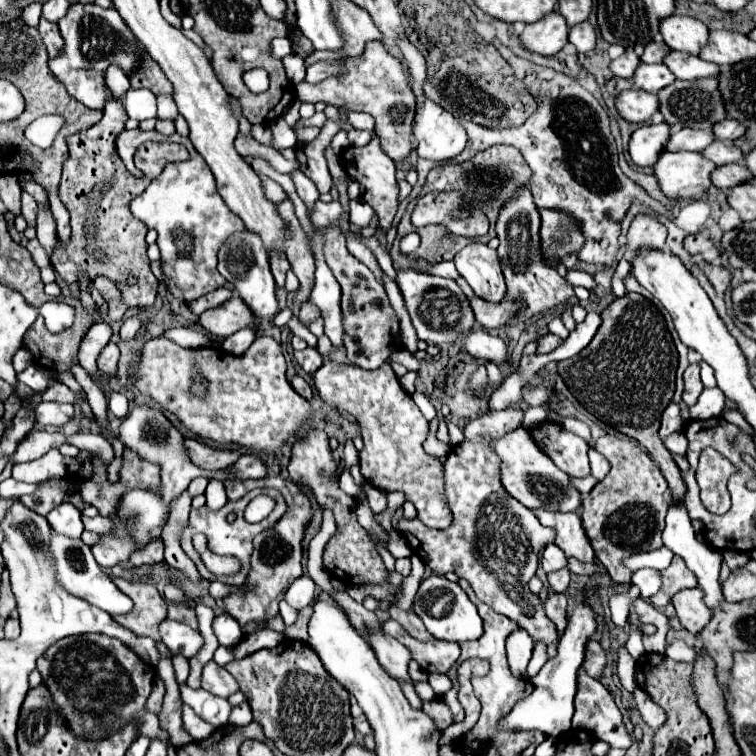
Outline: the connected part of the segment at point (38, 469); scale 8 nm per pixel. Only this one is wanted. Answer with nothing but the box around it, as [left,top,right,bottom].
[13,449,79,483]

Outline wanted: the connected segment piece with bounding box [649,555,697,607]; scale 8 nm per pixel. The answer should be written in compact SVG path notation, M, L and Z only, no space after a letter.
M673 557L671 565L667 569L661 571L661 589L657 595L653 595L649 599L651 605L655 607L665 607L671 597L681 591L681 589L691 589L691 587L697 587L697 579L693 577L693 573L683 565L681 557Z

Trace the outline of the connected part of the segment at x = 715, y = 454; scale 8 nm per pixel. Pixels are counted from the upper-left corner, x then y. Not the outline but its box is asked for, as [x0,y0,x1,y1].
[697,447,735,515]

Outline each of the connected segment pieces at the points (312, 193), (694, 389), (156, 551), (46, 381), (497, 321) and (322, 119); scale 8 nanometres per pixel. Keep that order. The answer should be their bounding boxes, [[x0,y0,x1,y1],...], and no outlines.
[[291,171,319,215],[683,363,703,405],[121,539,163,569],[17,365,55,393],[457,277,517,329],[293,112,327,130]]

